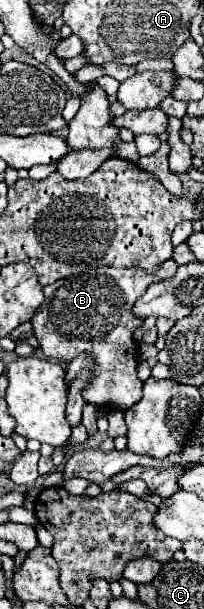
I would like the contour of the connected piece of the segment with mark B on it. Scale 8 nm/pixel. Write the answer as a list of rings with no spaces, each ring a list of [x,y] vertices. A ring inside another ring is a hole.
[[[173,259],[165,261],[159,267],[159,273],[141,273],[141,269],[117,269],[117,267],[99,267],[99,269],[91,269],[91,271],[83,271],[79,275],[71,275],[63,281],[55,281],[47,287],[43,287],[45,293],[45,301],[43,305],[35,311],[31,325],[33,325],[33,333],[39,341],[39,347],[43,351],[45,357],[49,359],[57,359],[61,363],[69,363],[71,359],[79,357],[79,355],[89,355],[93,359],[93,373],[89,377],[89,383],[83,387],[83,399],[99,409],[105,411],[127,411],[131,409],[139,399],[141,399],[141,379],[137,377],[137,341],[133,339],[133,333],[137,329],[141,329],[143,319],[135,317],[131,307],[133,303],[145,293],[145,289],[161,279],[173,277],[177,271],[177,263]]]

